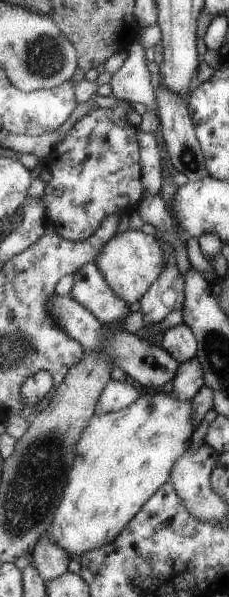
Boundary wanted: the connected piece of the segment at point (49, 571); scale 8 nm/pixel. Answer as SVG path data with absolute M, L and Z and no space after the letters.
M41 534L32 549L30 559L36 566L43 581L48 581L54 576L66 571L69 555L54 540Z

